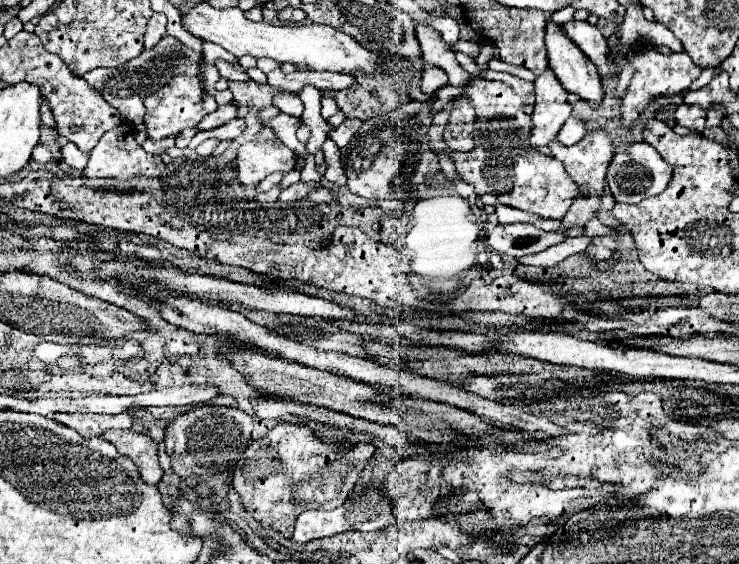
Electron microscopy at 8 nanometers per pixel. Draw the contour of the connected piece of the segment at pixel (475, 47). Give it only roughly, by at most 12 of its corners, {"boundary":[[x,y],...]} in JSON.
{"boundary":[[458,40],[449,46],[476,59],[480,46],[474,41]]}

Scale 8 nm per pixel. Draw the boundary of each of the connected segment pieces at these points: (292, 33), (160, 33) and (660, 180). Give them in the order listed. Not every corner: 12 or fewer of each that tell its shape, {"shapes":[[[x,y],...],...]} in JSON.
{"shapes":[[[207,2],[183,28],[237,58],[373,72],[377,54],[331,26],[251,22]],[[155,12],[147,24],[143,46],[153,48],[167,36],[167,16]],[[647,142],[631,144],[607,172],[615,200],[661,194],[673,166]]]}

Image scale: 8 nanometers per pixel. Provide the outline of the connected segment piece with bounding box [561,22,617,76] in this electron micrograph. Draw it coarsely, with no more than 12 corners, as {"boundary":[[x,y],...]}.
{"boundary":[[567,22],[565,36],[599,68],[609,68],[609,46],[597,26]]}

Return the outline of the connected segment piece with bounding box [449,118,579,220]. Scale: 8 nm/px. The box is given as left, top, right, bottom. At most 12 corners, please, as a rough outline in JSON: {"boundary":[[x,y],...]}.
{"boundary":[[511,118],[449,152],[479,196],[561,220],[579,196]]}

